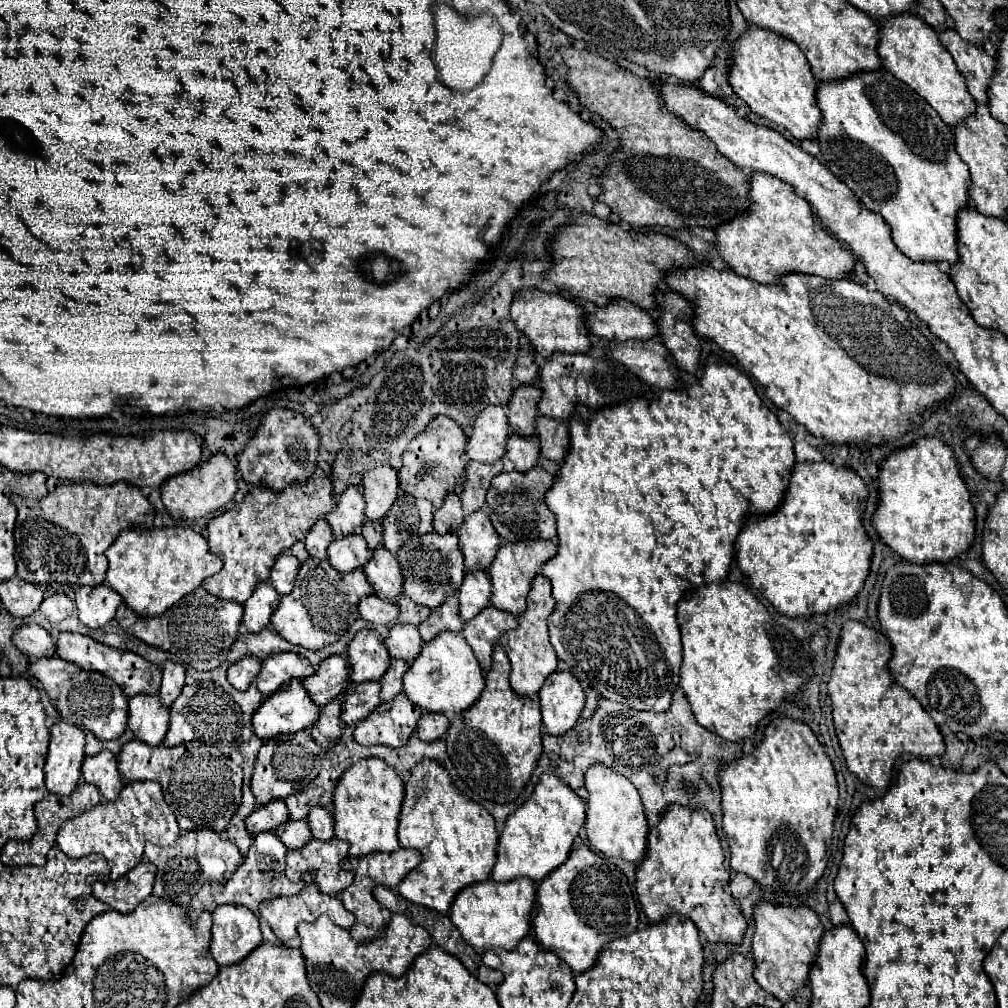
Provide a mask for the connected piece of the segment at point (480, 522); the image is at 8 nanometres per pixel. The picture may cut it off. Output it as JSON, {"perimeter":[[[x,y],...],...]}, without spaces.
{"perimeter":[[[475,510],[473,514],[465,516],[465,520],[457,528],[457,536],[459,548],[465,556],[465,568],[487,570],[501,544],[489,516],[483,510]]]}

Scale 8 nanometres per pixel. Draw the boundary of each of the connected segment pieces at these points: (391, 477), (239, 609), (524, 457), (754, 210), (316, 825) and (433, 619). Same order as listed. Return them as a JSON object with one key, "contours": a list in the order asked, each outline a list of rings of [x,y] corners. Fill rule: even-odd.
{"contours":[[[[389,464],[369,468],[361,480],[361,492],[365,498],[367,520],[381,520],[399,494],[397,470]]],[[[203,586],[195,588],[191,594],[183,596],[177,604],[173,604],[167,612],[155,616],[155,618],[143,618],[137,616],[125,602],[121,602],[115,618],[127,632],[133,636],[139,636],[143,642],[163,648],[175,656],[187,658],[187,664],[195,670],[213,670],[217,668],[229,652],[229,646],[235,642],[235,636],[239,636],[239,624],[243,616],[243,606],[235,600],[221,600],[213,594],[209,594]]],[[[511,434],[507,438],[507,450],[505,456],[513,462],[515,470],[523,472],[529,470],[537,464],[537,456],[539,456],[539,440],[535,436],[517,436]]],[[[751,172],[749,194],[751,208],[713,230],[715,248],[733,272],[761,284],[775,284],[785,272],[817,274],[835,280],[853,270],[853,256],[815,222],[807,200],[797,196],[789,184],[765,172]]],[[[313,806],[307,816],[307,824],[311,828],[313,838],[317,840],[331,840],[333,838],[333,820],[331,820],[331,810],[323,806]]],[[[451,596],[447,598],[441,606],[437,606],[435,610],[431,610],[429,618],[423,620],[419,624],[419,632],[421,632],[421,638],[425,642],[433,640],[439,632],[461,632],[461,618],[459,618],[459,608],[457,608],[457,596]]]]}

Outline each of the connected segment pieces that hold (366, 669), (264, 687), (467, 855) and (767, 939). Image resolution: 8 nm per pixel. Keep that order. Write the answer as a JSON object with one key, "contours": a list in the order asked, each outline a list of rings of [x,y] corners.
{"contours":[[[[361,630],[355,634],[347,648],[349,664],[351,664],[351,680],[353,682],[369,682],[381,680],[383,672],[389,664],[389,652],[385,648],[383,636],[377,630]]],[[[277,652],[263,660],[263,666],[255,678],[255,686],[263,696],[269,696],[291,678],[311,676],[315,670],[307,658],[295,652]]],[[[419,760],[407,780],[405,780],[405,798],[401,806],[401,816],[399,816],[399,844],[403,848],[415,848],[421,852],[421,864],[415,866],[397,886],[397,892],[419,904],[433,908],[437,912],[447,914],[449,906],[455,898],[455,894],[473,882],[487,880],[491,874],[491,868],[495,864],[495,848],[497,848],[497,828],[493,816],[477,802],[469,800],[465,794],[457,790],[453,780],[449,778],[449,772],[443,768],[443,764],[435,760]]],[[[759,900],[753,906],[753,920],[755,920],[755,934],[751,940],[751,954],[755,960],[753,976],[759,986],[787,1002],[795,996],[797,988],[807,982],[809,968],[817,956],[819,938],[823,934],[823,924],[819,916],[809,906],[785,906],[771,900]]]]}

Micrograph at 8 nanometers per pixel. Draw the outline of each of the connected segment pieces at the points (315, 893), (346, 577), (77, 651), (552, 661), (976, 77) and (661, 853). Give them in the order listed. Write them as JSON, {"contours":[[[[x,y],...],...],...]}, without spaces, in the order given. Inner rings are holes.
{"contours":[[[[309,882],[303,886],[301,892],[293,894],[293,896],[275,896],[271,900],[263,900],[259,902],[259,916],[267,920],[267,924],[271,926],[271,930],[275,932],[275,936],[281,940],[281,942],[287,942],[291,938],[297,936],[297,924],[299,922],[313,922],[317,920],[319,916],[327,914],[337,926],[341,928],[351,928],[355,924],[355,916],[343,906],[343,902],[337,898],[337,896],[331,896],[331,894],[323,894],[315,882]]],[[[309,558],[299,566],[293,592],[281,596],[279,606],[271,616],[271,626],[287,642],[319,650],[327,644],[337,642],[343,632],[347,632],[347,628],[359,618],[357,604],[361,596],[367,594],[371,594],[371,586],[367,584],[367,578],[363,576],[361,568],[341,574],[327,560]]],[[[61,632],[57,636],[57,652],[55,656],[79,664],[81,668],[87,670],[97,670],[103,672],[105,676],[113,678],[121,688],[125,696],[135,696],[139,692],[157,692],[159,690],[159,682],[161,682],[161,670],[159,666],[143,660],[143,656],[135,654],[135,652],[127,652],[127,650],[115,650],[115,648],[107,648],[103,644],[99,644],[93,638],[87,638],[85,634],[77,634],[77,632]]],[[[537,574],[531,584],[531,592],[527,596],[527,608],[517,618],[519,622],[517,628],[503,632],[499,640],[511,660],[511,674],[509,674],[511,688],[523,696],[537,696],[545,678],[557,670],[557,656],[547,634],[547,618],[553,612],[553,608],[555,608],[555,600],[551,596],[551,584],[543,574]]],[[[955,30],[941,32],[939,40],[947,46],[959,72],[967,78],[967,88],[973,98],[979,100],[979,104],[989,104],[987,86],[995,76],[995,58],[991,58],[981,46],[967,44]]],[[[669,804],[663,814],[659,814],[659,822],[655,826],[657,832],[649,832],[647,838],[647,854],[637,866],[637,896],[639,902],[649,916],[651,922],[663,920],[665,914],[685,914],[695,922],[695,926],[711,940],[711,942],[733,942],[739,944],[741,936],[745,934],[747,922],[735,904],[731,890],[729,890],[729,872],[723,866],[723,848],[721,840],[715,832],[713,818],[703,808],[685,808],[681,804]]]]}

